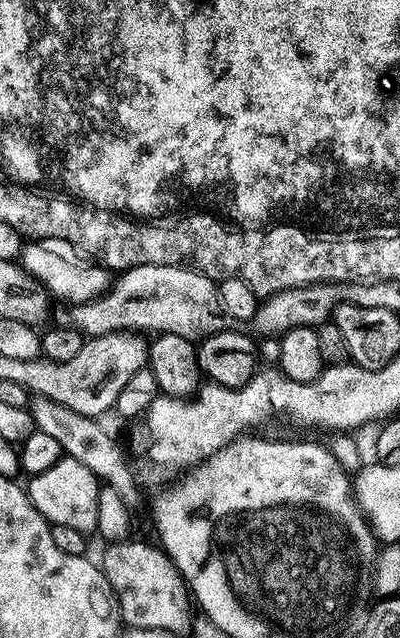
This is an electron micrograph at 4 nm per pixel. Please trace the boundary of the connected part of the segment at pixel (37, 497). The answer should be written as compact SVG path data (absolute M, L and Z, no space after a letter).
M65 455L49 471L34 474L28 481L31 482L25 485L27 497L51 525L74 527L85 534L97 530L97 495L101 482L84 463Z

